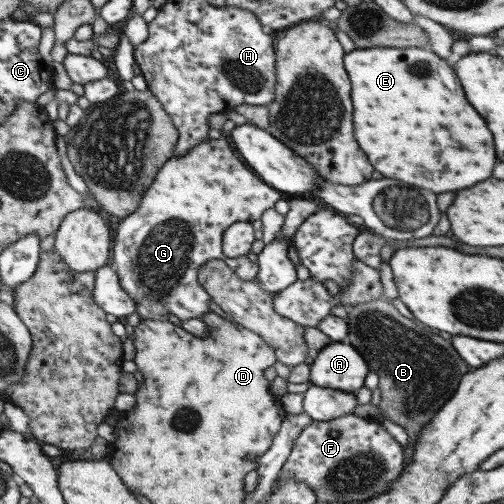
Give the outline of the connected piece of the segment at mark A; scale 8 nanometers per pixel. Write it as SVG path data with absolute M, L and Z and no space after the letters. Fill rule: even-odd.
M329 342L314 354L310 365L312 385L356 394L365 385L369 366L362 353L351 344Z

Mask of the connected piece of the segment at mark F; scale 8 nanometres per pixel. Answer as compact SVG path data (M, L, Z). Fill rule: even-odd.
M347 414L328 421L313 421L295 440L272 492L286 480L306 482L317 501L356 502L384 494L404 470L403 446L375 419Z

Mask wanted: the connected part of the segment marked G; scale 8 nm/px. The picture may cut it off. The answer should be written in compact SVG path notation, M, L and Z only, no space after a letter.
M225 138L220 139L206 139L204 142L198 143L196 146L193 146L188 154L172 157L170 160L167 160L164 163L164 166L158 171L158 178L154 180L152 186L148 188L148 192L142 197L139 207L126 218L122 218L116 228L116 238L114 238L112 247L112 268L116 266L116 272L120 281L120 284L123 286L123 289L136 301L137 304L137 313L141 315L142 320L148 319L158 319L165 320L167 314L174 314L178 318L183 320L188 320L191 318L200 319L202 315L205 315L208 311L211 311L208 308L208 302L211 300L211 296L202 288L202 285L198 282L198 269L208 261L212 259L222 259L228 263L230 268L234 269L234 272L245 281L249 281L257 276L259 271L259 264L257 262L252 262L250 258L247 258L246 255L232 259L224 256L222 252L223 247L223 234L225 230L229 228L234 222L253 222L258 220L264 210L268 208L274 208L274 205L282 198L282 194L279 190L272 188L270 185L267 185L240 157L238 151L232 144L232 142Z

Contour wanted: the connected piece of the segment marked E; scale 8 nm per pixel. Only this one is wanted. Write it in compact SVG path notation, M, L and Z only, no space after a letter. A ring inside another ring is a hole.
M422 47L366 48L348 52L343 62L352 80L356 140L380 174L422 186L434 194L470 188L492 176L496 164L492 132L486 128L482 116L468 104L458 75L443 58ZM440 128L448 130L450 136L440 136L436 144L434 136Z

